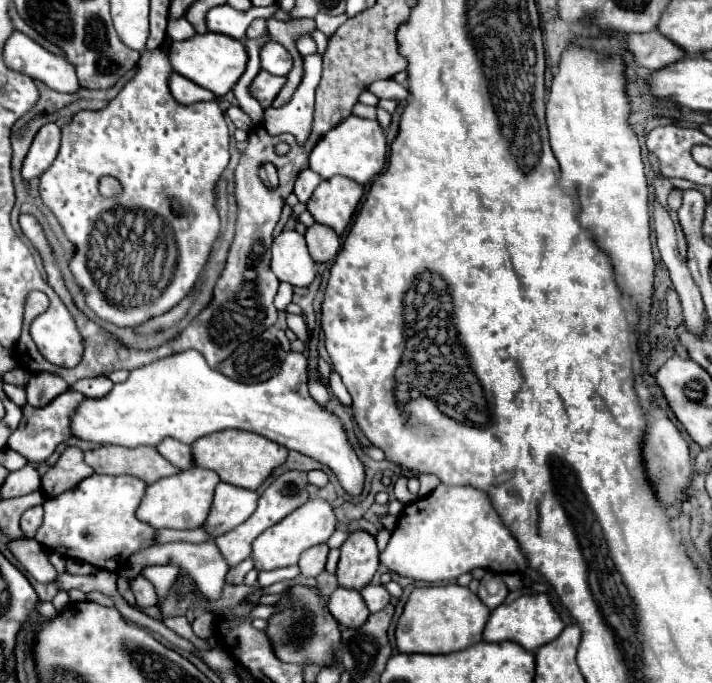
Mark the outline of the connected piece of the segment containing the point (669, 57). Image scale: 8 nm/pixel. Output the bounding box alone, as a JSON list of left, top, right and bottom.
[628,31,690,71]

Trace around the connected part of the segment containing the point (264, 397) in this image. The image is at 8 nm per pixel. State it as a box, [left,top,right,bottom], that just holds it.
[72,351,364,495]

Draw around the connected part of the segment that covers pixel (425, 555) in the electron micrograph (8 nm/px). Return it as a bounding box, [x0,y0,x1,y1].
[380,485,526,583]

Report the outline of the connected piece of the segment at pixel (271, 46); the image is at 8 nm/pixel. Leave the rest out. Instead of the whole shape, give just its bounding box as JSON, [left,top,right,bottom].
[260,41,292,75]

